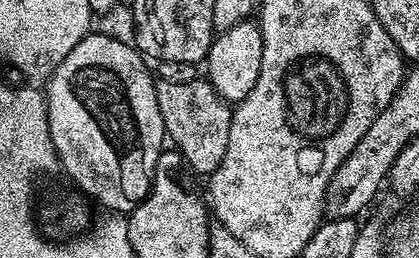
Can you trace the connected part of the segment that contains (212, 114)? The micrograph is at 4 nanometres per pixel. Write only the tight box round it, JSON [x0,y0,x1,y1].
[156,79,233,175]

